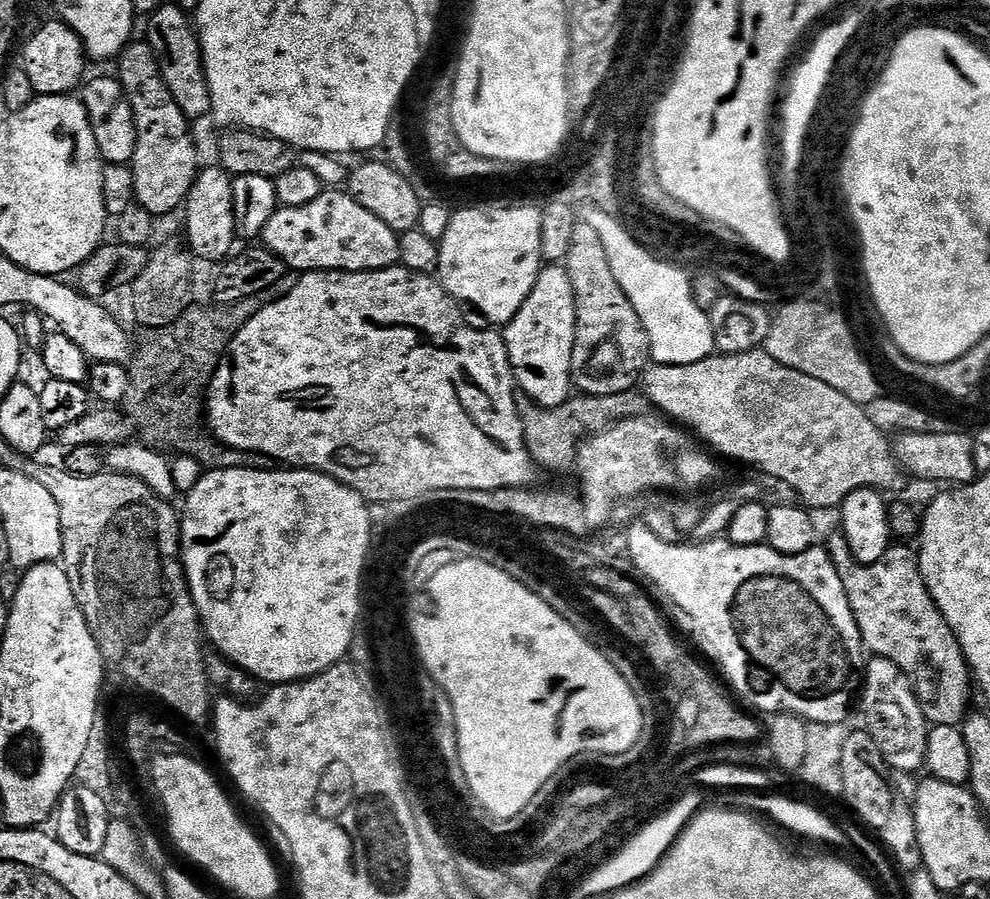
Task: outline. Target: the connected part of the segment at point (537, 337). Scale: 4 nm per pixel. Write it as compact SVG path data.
M541 267L530 298L522 302L512 321L503 325L502 335L519 391L542 408L557 408L566 403L574 392L572 355L576 337L576 295L567 267Z

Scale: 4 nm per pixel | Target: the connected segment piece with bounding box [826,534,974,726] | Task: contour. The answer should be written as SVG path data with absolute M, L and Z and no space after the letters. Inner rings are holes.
M836 534L826 541L828 557L832 560L834 570L838 570L838 578L842 578L842 586L846 590L846 598L850 602L850 610L858 622L860 637L865 649L872 656L881 656L894 666L898 666L906 674L916 691L918 702L922 706L922 714L935 726L960 726L964 717L969 715L968 695L974 692L974 680L970 675L968 659L960 648L954 630L946 622L946 618L938 610L930 590L920 573L920 558L915 551L908 548L889 547L888 552L880 561L872 565L864 565L854 558L850 546L843 534Z

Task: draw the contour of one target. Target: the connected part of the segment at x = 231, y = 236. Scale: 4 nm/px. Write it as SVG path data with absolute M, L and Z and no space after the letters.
M220 166L201 169L188 192L184 203L184 236L188 238L186 244L189 251L198 260L218 264L225 261L235 249L233 246L238 237L234 222L232 181L233 177Z

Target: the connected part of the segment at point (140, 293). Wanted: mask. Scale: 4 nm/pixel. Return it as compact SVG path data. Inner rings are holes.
M177 239L157 245L149 255L146 270L132 281L132 310L145 329L161 328L174 322L193 303L191 253Z

